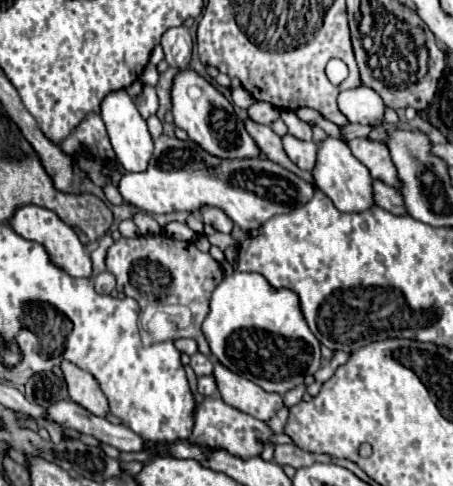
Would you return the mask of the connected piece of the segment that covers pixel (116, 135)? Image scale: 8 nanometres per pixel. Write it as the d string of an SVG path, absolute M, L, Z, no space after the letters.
M126 89L112 91L110 95L104 97L100 103L100 115L102 115L102 121L106 125L114 153L116 153L118 161L122 163L122 167L126 171L144 171L148 167L150 157L152 157L154 145L152 145L152 137L150 137L150 131L146 127L144 117L138 113L134 99L126 93Z

